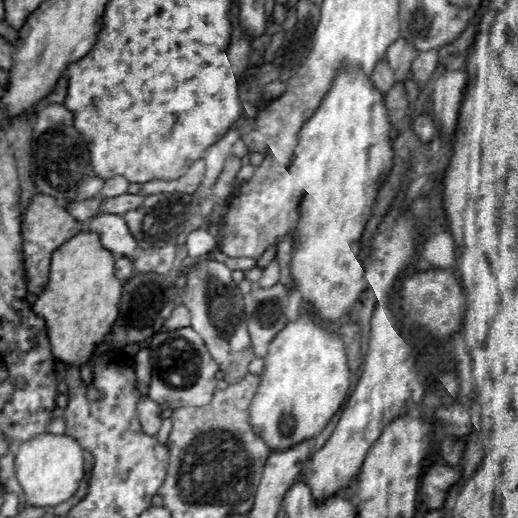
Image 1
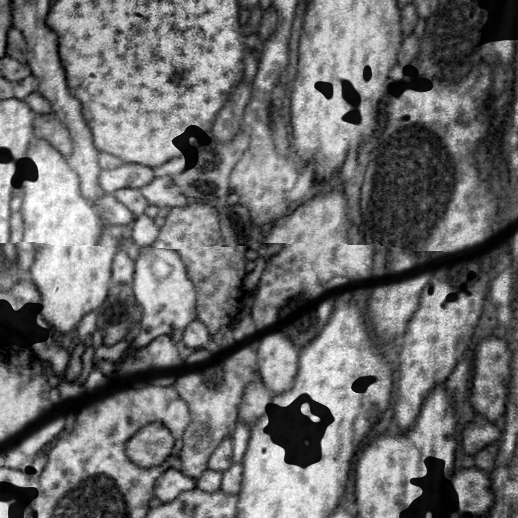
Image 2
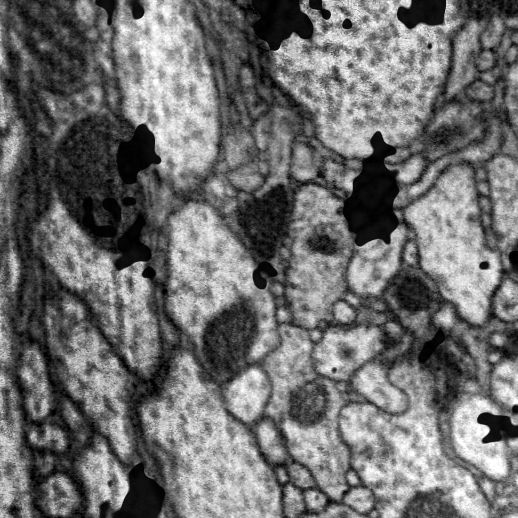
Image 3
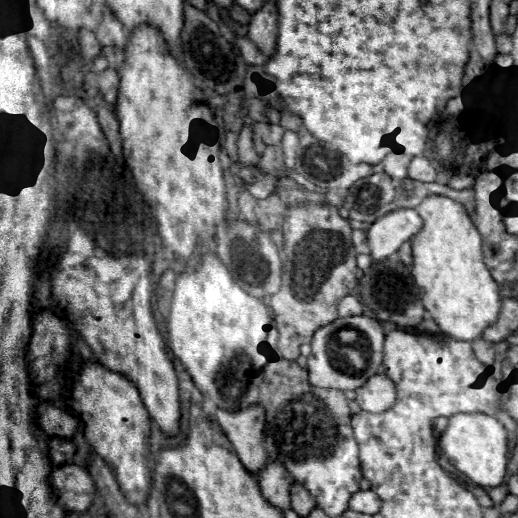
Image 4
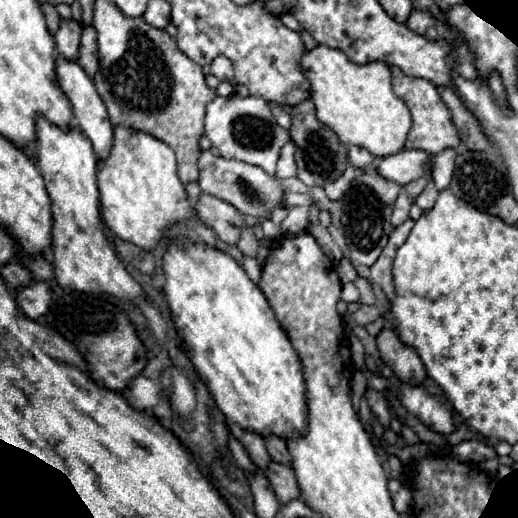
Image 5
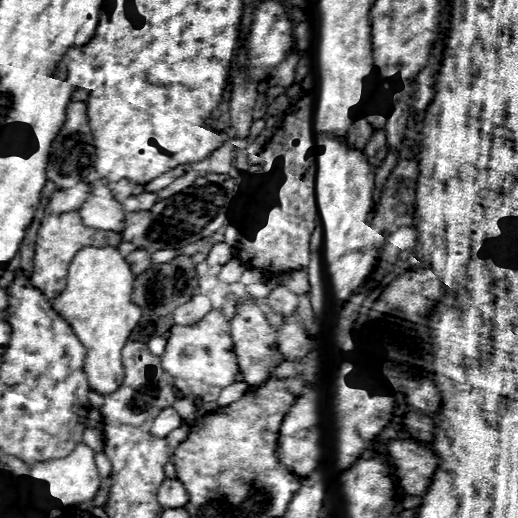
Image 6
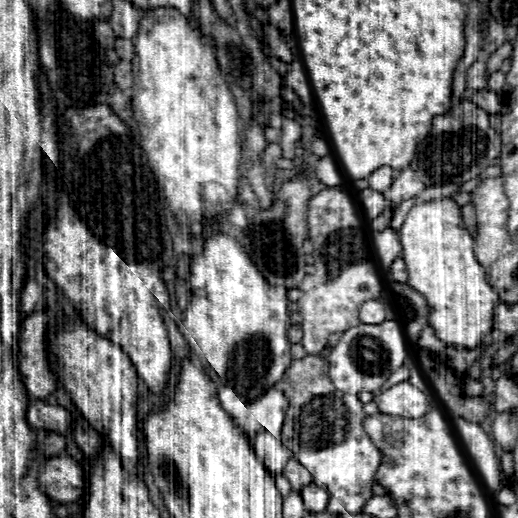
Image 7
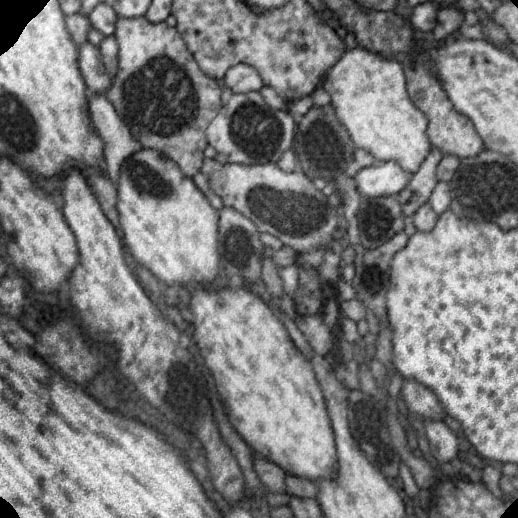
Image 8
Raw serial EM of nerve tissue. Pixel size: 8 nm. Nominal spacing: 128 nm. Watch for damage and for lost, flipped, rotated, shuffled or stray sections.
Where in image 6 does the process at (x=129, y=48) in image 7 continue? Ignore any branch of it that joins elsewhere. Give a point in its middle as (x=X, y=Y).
(x=358, y=137)

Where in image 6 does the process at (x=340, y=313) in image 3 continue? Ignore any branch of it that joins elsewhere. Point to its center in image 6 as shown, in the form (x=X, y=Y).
(x=191, y=313)

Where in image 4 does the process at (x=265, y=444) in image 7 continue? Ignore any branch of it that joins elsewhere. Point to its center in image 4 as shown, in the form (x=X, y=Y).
(x=274, y=483)

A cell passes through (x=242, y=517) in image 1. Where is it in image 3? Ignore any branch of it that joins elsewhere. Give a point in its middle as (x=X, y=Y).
(x=297, y=476)

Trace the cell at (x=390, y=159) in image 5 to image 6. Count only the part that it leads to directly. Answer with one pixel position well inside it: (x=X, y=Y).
(x=99, y=212)

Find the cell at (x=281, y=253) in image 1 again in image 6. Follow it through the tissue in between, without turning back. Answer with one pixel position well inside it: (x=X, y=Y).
(x=297, y=283)

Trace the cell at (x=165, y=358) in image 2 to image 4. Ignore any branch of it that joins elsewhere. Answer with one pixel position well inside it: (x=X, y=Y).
(x=378, y=394)

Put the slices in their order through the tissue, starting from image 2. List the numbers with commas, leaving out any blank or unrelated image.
2, 3, 7, 4, 8, 1, 5, 6

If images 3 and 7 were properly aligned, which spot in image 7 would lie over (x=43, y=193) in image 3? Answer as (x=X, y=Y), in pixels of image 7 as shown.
(x=42, y=180)

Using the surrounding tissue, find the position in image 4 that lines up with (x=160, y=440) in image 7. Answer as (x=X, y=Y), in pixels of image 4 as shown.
(x=162, y=452)

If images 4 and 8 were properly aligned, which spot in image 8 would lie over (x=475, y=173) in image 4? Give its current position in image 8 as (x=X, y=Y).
(x=471, y=162)

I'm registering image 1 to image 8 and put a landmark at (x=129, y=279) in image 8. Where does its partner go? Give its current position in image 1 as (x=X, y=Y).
(x=371, y=353)

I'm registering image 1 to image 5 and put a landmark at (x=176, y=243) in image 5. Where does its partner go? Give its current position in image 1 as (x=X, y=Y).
(x=312, y=345)

